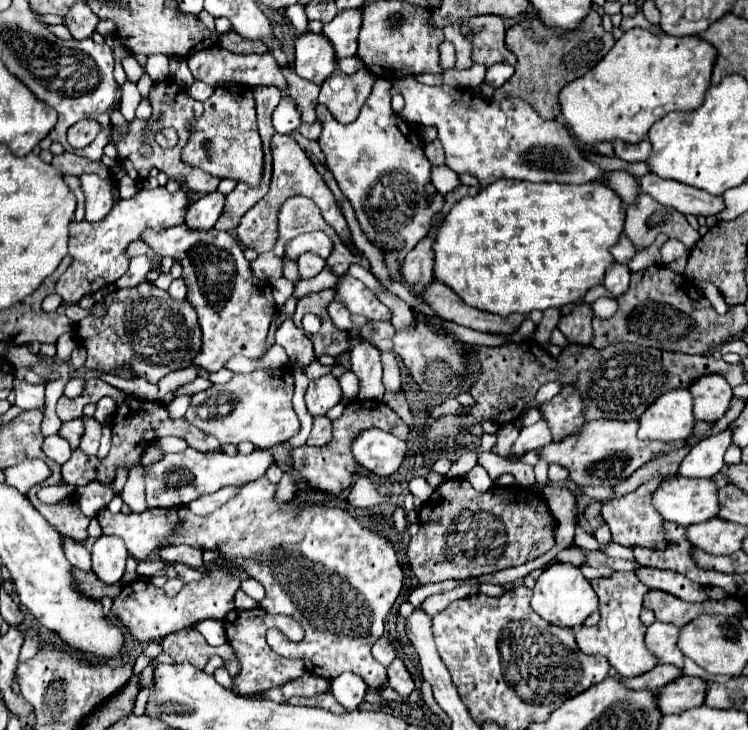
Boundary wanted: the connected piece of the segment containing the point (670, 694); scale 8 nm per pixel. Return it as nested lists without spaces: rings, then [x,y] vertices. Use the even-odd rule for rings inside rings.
[[[680,676],[658,692],[658,706],[662,714],[680,714],[684,710],[704,704],[708,682],[698,676]]]

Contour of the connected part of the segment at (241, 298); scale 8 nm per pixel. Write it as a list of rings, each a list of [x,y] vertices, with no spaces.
[[[186,224],[168,228],[160,236],[144,232],[146,244],[160,256],[172,258],[182,266],[182,278],[186,282],[186,300],[194,306],[198,314],[198,324],[202,328],[202,348],[194,358],[194,364],[208,372],[218,372],[228,358],[242,354],[246,358],[260,358],[266,350],[266,334],[276,314],[276,304],[272,300],[272,286],[260,282],[252,270],[250,262],[244,258],[242,246],[230,232],[220,230],[194,230]]]

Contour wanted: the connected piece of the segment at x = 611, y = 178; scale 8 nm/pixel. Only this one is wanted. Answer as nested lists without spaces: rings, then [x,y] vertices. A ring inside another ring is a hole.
[[[608,172],[608,182],[610,182],[610,188],[626,202],[626,204],[632,204],[632,200],[636,198],[636,192],[640,192],[638,188],[638,180],[628,174],[628,172]]]

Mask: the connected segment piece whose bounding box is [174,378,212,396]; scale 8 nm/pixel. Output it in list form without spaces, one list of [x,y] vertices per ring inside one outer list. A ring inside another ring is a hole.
[[[196,378],[196,380],[192,380],[190,384],[180,386],[180,388],[174,392],[174,396],[180,396],[180,394],[196,394],[196,392],[202,392],[202,390],[206,390],[206,388],[210,388],[210,386],[212,386],[212,382],[210,382],[208,378]]]

